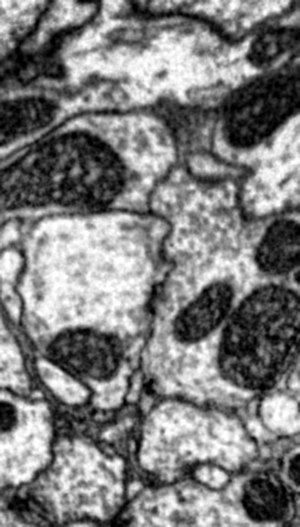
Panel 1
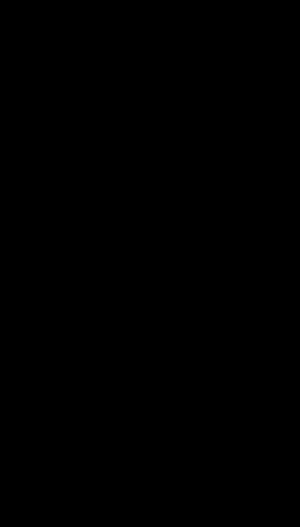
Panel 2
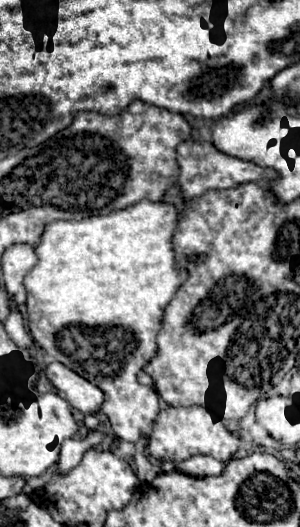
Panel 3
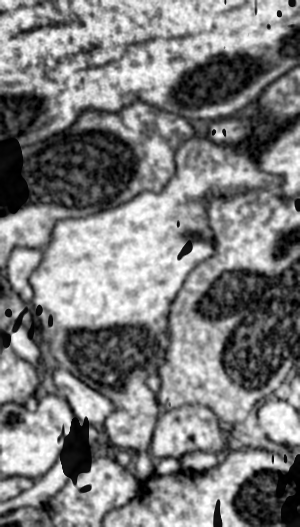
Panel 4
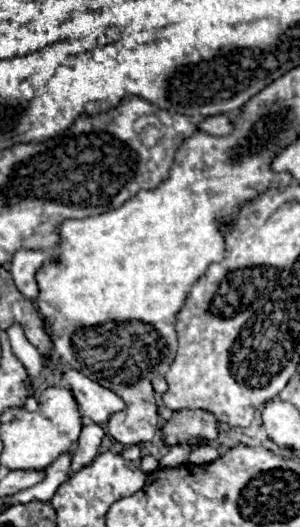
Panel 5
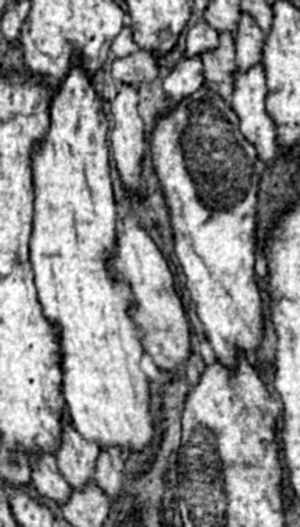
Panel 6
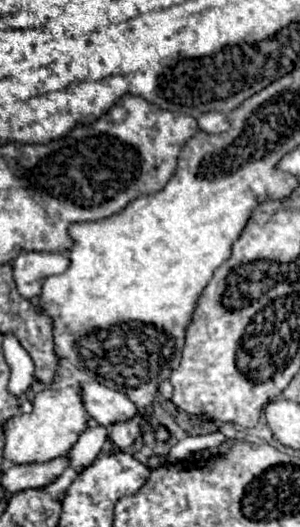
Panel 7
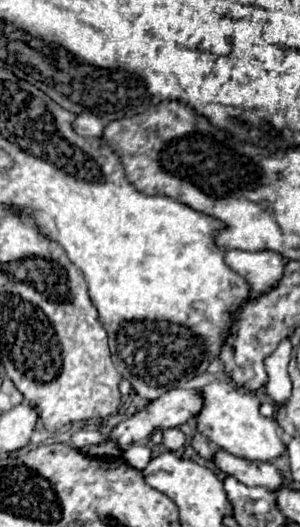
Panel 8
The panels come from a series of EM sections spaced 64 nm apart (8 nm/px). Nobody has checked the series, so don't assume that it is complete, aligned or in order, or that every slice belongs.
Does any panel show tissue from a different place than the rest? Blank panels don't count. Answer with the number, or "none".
6

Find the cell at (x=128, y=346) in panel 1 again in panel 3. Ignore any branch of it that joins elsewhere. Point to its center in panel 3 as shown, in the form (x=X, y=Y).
(x=97, y=298)

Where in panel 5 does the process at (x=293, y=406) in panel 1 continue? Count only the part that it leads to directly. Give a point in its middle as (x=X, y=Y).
(x=284, y=425)

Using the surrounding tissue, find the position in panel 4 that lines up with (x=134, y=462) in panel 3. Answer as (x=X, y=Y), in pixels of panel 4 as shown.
(x=132, y=467)

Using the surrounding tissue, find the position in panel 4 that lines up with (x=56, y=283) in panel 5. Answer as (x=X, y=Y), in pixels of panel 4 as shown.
(x=56, y=285)

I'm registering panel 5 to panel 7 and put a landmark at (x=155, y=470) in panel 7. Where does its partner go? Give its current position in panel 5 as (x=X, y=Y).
(x=155, y=471)

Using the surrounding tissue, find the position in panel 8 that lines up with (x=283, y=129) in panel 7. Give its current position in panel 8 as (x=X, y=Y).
(x=11, y=125)

